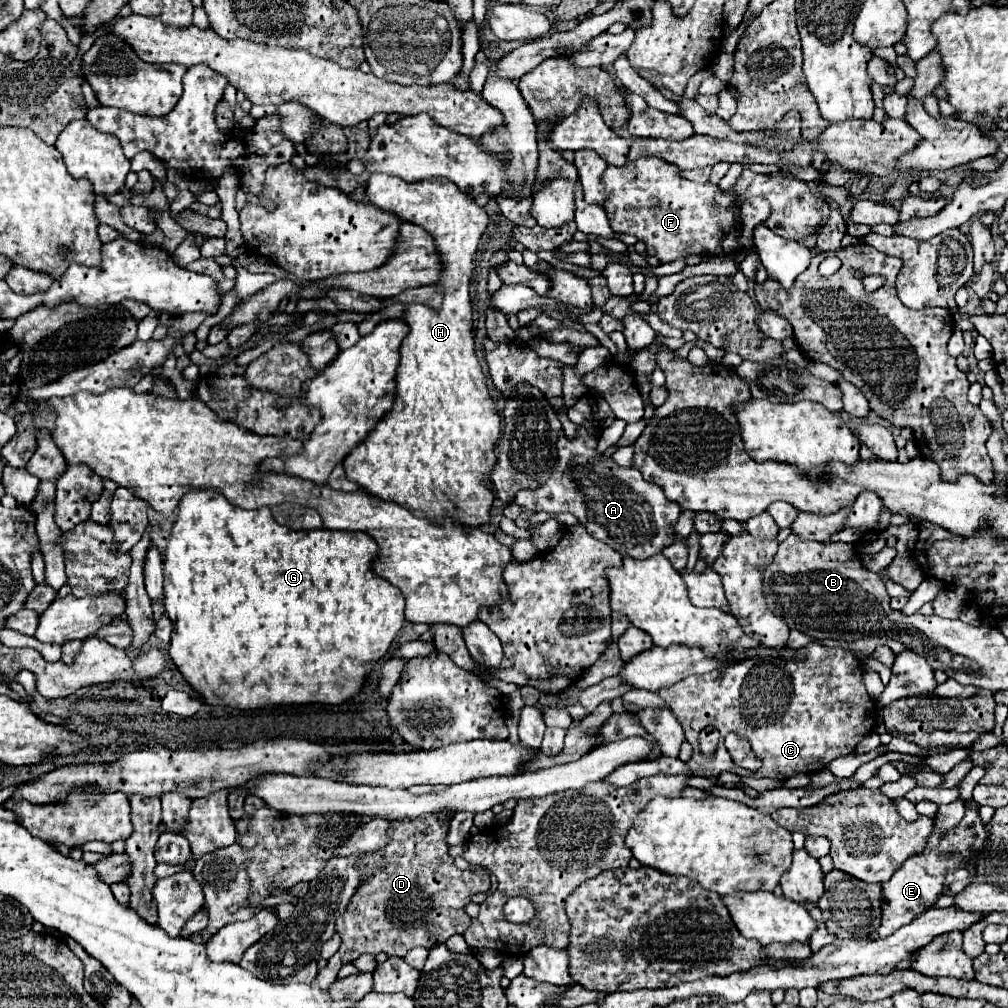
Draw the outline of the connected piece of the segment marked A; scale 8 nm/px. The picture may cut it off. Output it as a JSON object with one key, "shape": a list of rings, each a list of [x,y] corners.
{"shape":[[[588,420],[578,428],[578,434],[574,438],[566,438],[564,430],[560,432],[556,450],[558,450],[558,464],[552,468],[552,476],[546,480],[546,484],[540,484],[538,488],[526,488],[514,496],[514,502],[522,506],[528,512],[570,512],[578,518],[578,522],[598,540],[604,540],[610,548],[620,552],[622,556],[630,558],[648,558],[652,554],[658,554],[666,546],[666,538],[674,534],[674,524],[680,516],[678,504],[666,500],[662,488],[658,484],[650,484],[642,478],[638,468],[624,468],[614,462],[614,458],[608,458],[596,450],[598,446],[598,430],[586,428]]]}

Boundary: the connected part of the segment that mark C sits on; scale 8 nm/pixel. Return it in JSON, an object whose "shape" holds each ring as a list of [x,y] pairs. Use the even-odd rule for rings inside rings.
{"shape":[[[810,642],[804,648],[798,650],[804,658],[746,658],[732,666],[716,668],[714,672],[706,674],[694,674],[688,676],[682,682],[676,682],[668,688],[662,688],[658,694],[666,704],[670,704],[670,710],[680,720],[686,740],[692,744],[694,754],[686,762],[692,774],[698,776],[718,776],[722,772],[734,772],[738,776],[756,776],[756,778],[776,778],[780,782],[792,778],[794,774],[806,772],[818,772],[826,768],[832,760],[840,756],[848,756],[854,752],[858,742],[868,736],[876,726],[876,702],[868,696],[866,686],[862,682],[862,664],[852,656],[852,652],[844,648],[828,648],[818,642]],[[706,726],[714,726],[720,730],[720,740],[724,740],[726,734],[736,734],[750,742],[752,752],[762,760],[762,768],[752,772],[736,766],[732,758],[728,756],[728,750],[720,744],[714,758],[702,756],[698,750],[698,732]]]}

